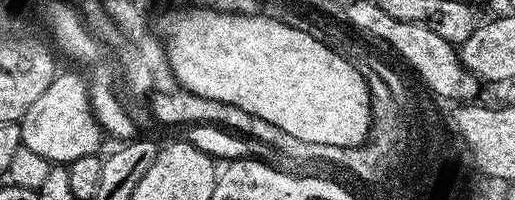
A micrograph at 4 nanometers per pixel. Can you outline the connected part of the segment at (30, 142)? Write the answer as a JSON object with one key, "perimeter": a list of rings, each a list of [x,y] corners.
{"perimeter":[[[59,73],[20,121],[22,146],[53,164],[69,164],[80,157],[96,154],[104,134],[92,111],[88,87],[81,75]]]}

